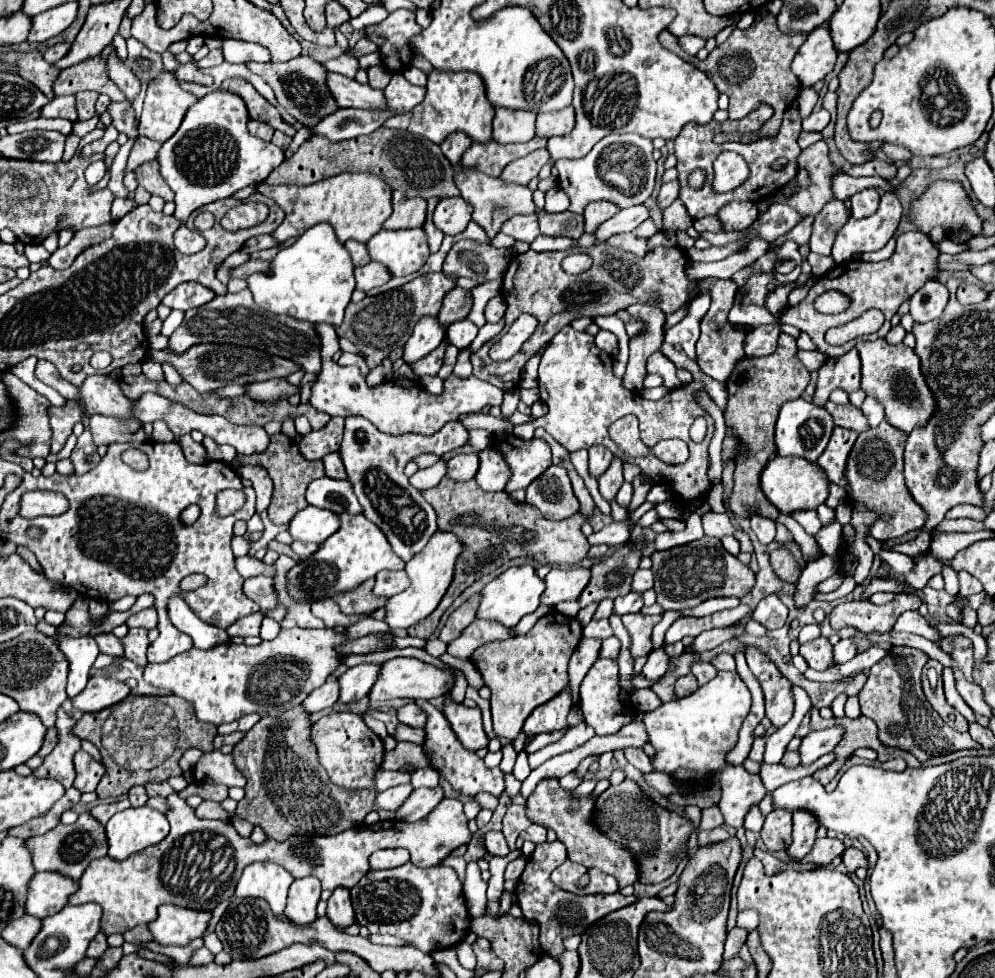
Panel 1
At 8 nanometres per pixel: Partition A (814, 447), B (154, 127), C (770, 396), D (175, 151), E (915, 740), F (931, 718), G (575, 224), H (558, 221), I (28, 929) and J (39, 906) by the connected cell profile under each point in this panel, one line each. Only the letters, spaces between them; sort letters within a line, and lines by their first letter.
A
B
C
D
E F
G H
I
J

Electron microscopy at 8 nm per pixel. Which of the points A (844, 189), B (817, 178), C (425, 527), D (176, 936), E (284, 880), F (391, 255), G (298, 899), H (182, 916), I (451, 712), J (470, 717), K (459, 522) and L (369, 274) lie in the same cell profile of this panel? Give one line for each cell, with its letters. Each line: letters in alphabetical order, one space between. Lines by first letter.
A
B
C
D H
E
F
G
I J
K
L

